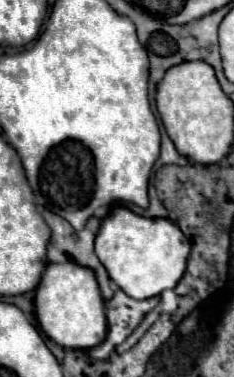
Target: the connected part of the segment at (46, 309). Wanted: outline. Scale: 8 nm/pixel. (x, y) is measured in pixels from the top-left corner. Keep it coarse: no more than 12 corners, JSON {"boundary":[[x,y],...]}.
{"boundary":[[48,264],[36,320],[62,348],[106,338],[92,270]]}

